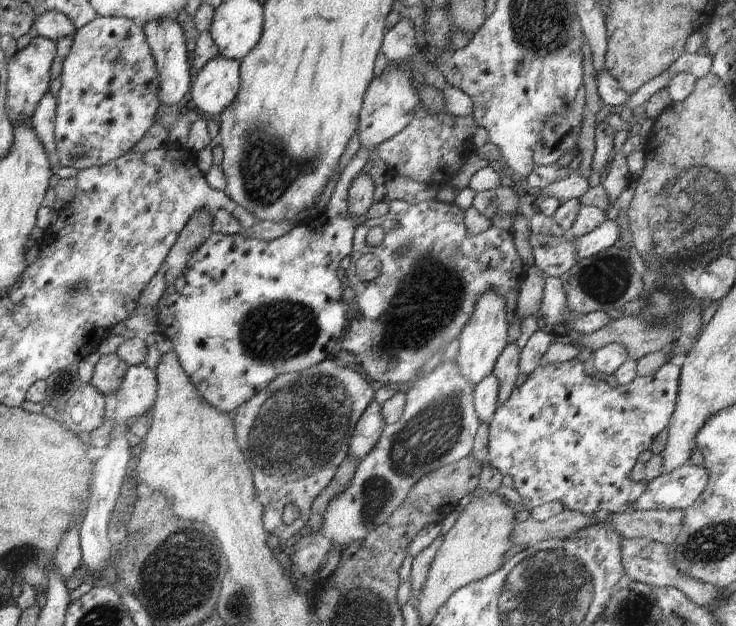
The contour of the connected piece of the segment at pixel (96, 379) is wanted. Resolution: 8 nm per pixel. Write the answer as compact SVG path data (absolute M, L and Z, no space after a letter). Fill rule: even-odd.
M116 353L101 355L88 385L92 385L106 400L106 397L117 394L128 367Z

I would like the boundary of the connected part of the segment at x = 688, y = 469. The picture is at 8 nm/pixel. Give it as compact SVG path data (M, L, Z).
M686 462L650 482L635 502L634 510L685 510L704 492L708 479L708 471L703 465Z

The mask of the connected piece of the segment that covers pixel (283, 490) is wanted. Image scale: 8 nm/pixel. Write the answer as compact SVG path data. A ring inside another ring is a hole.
M328 357L326 360L320 362L320 364L311 366L306 370L299 373L284 373L278 375L272 379L260 392L252 395L246 402L243 402L237 409L232 413L233 425L235 426L235 435L237 436L237 443L246 459L248 468L252 472L253 487L255 490L255 499L263 506L263 513L261 519L263 527L269 532L278 536L282 542L285 542L294 536L300 528L304 526L304 523L309 520L311 504L313 500L324 490L328 483L333 479L336 469L342 461L349 455L349 440L353 435L357 420L362 416L364 409L370 404L370 401L374 399L375 391L370 387L369 381L366 377L360 375L358 372L345 366L338 366L336 360ZM286 506L296 506L299 510L299 516L295 521L288 525L281 522L282 512Z

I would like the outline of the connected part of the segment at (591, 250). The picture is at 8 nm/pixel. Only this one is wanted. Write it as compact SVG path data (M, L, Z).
M611 213L606 221L600 223L598 228L595 228L588 234L574 238L578 261L590 258L608 247L613 247L619 236L620 229L618 223Z

